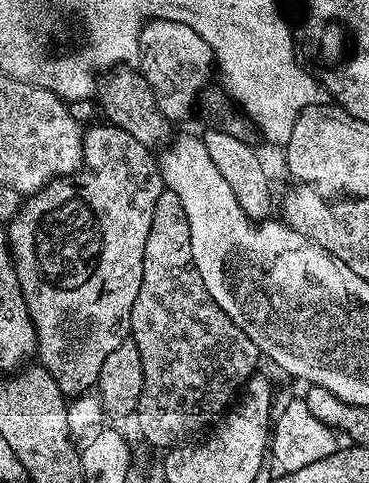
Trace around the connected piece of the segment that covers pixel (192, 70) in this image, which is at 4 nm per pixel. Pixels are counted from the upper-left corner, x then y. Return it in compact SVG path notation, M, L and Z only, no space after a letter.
M162 18L149 20L142 26L138 37L138 52L140 54L140 72L146 77L148 86L152 87L156 107L171 123L178 123L189 113L195 112L198 97L207 85L211 84L216 73L214 53L184 23L176 23Z

